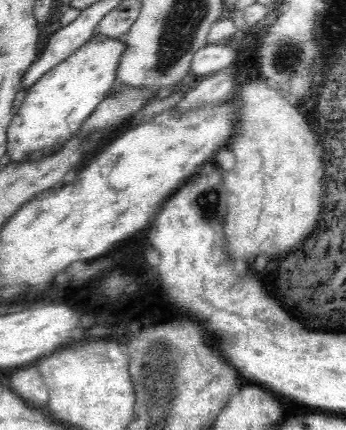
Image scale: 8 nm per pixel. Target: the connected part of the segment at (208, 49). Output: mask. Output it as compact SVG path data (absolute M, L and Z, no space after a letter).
M221 43L206 45L197 50L190 62L190 72L197 78L215 74L227 69L235 60L235 49Z

